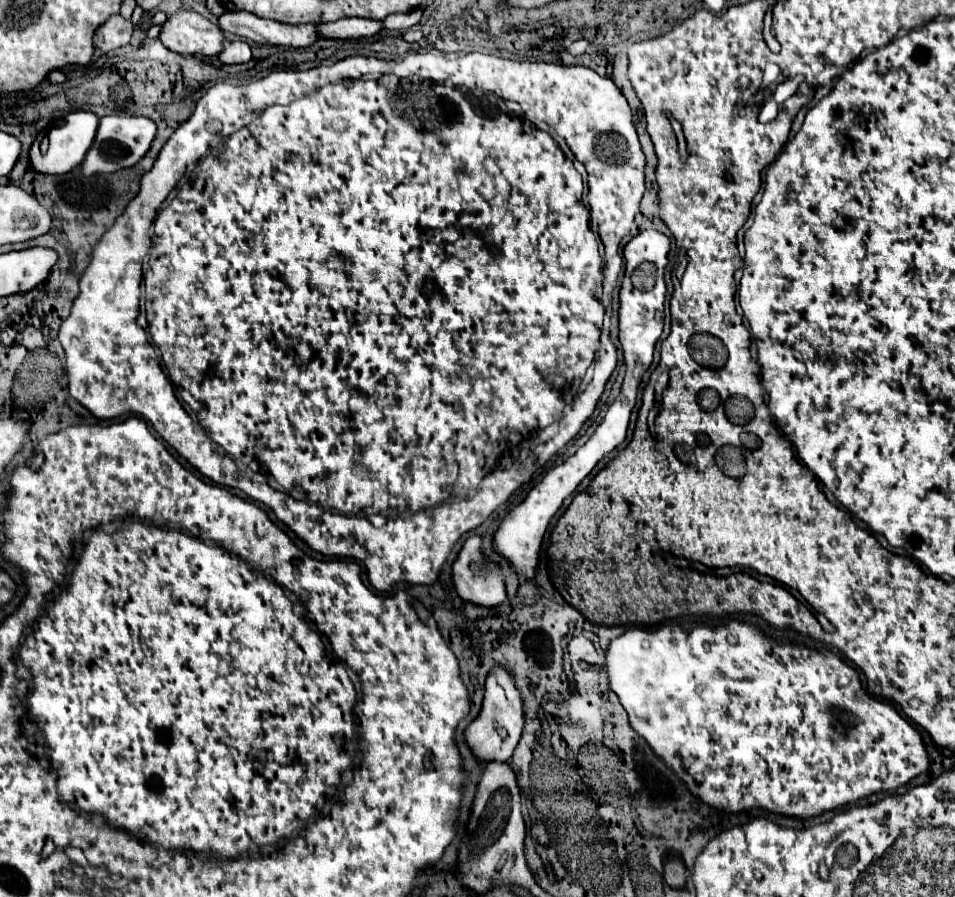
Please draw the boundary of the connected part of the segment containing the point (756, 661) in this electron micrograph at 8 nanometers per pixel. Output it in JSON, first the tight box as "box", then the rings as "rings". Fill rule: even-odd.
{"box":[606,620,930,818],"rings":[[[732,620],[717,627],[707,625],[704,629],[693,629],[689,635],[672,626],[656,630],[656,632],[628,630],[626,634],[622,634],[620,638],[610,642],[608,652],[606,652],[610,688],[618,694],[622,706],[626,708],[630,726],[642,738],[646,738],[646,742],[652,746],[652,750],[656,754],[660,754],[660,758],[668,760],[668,766],[672,766],[676,770],[676,774],[686,782],[686,786],[690,788],[692,794],[704,798],[706,804],[716,806],[720,810],[728,810],[728,812],[764,808],[774,814],[812,818],[826,810],[834,810],[838,806],[856,802],[872,792],[894,790],[894,788],[906,784],[910,778],[928,770],[930,762],[928,762],[928,754],[924,750],[920,732],[914,726],[910,726],[910,722],[906,718],[902,718],[892,704],[880,702],[874,696],[870,696],[868,692],[864,692],[862,684],[860,684],[860,676],[852,666],[842,662],[832,652],[822,654],[822,652],[810,650],[806,646],[798,646],[798,644],[780,644],[780,642],[768,640],[766,636],[762,636],[760,630],[756,630],[750,624],[731,626],[732,622],[739,621]]]}

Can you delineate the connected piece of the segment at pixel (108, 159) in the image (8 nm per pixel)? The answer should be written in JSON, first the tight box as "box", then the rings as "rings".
{"box":[82,116,156,176],"rings":[[[104,116],[100,118],[96,144],[92,144],[92,150],[88,150],[82,162],[82,172],[90,176],[90,174],[104,174],[104,172],[110,174],[120,168],[130,168],[142,160],[154,136],[156,136],[156,124],[148,116]]]}

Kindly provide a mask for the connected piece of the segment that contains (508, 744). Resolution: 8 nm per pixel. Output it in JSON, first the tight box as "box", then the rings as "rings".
{"box":[466,666,524,760],"rings":[[[494,666],[490,676],[486,678],[486,694],[484,704],[478,718],[466,728],[466,742],[472,752],[482,760],[510,760],[516,750],[520,736],[524,730],[524,700],[520,690],[516,688],[516,680],[506,666]]]}

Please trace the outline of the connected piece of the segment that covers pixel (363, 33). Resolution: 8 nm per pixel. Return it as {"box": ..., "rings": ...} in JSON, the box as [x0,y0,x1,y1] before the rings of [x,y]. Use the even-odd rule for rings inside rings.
{"box":[320,18,384,38],"rings":[[[342,18],[320,26],[320,34],[324,38],[368,38],[382,30],[384,30],[384,22],[364,20],[364,18]]]}

